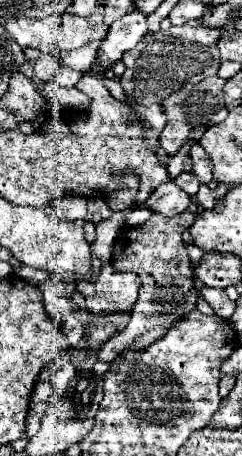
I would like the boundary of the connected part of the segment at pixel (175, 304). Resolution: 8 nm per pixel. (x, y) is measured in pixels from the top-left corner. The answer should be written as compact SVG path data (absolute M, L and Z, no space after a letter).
M184 210L176 216L162 216L162 214L152 214L142 226L134 226L134 228L124 228L114 246L112 246L112 266L120 272L136 272L142 280L142 286L140 286L140 294L138 294L138 300L136 300L136 306L132 310L132 318L126 326L126 330L122 330L120 334L116 334L114 338L110 338L102 350L98 352L98 360L102 362L112 362L118 354L122 354L124 350L146 350L152 342L160 340L180 318L184 318L186 314L190 314L194 308L196 308L196 300L198 300L198 288L196 288L196 282L194 282L194 268L192 268L192 260L184 248L184 242L182 242L182 234L184 230L188 230L194 222L194 214Z

